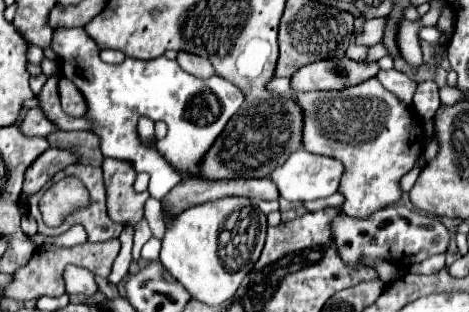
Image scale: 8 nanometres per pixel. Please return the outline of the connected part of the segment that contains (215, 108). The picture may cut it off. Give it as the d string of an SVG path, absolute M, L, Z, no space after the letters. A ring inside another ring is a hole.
M57 28L49 46L57 58L65 78L69 78L87 102L85 116L91 122L89 132L101 140L101 152L107 158L129 160L135 172L145 172L141 162L141 146L137 120L141 116L163 120L167 124L167 136L159 142L163 158L181 174L199 174L197 166L223 132L229 118L243 104L239 88L223 78L199 80L183 72L183 68L165 56L155 60L125 58L121 64L107 64L99 58L99 46L85 32L85 28ZM129 150L129 152L127 152Z

